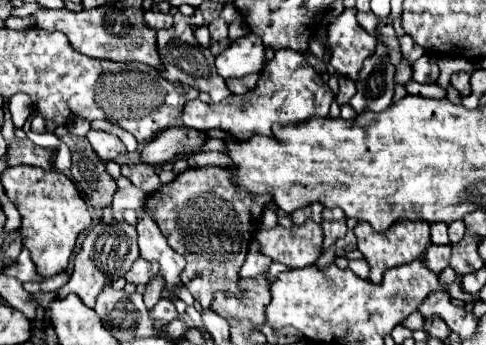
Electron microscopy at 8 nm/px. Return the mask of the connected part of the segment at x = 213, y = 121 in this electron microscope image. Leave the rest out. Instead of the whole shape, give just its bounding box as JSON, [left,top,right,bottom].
[182,50,334,140]

